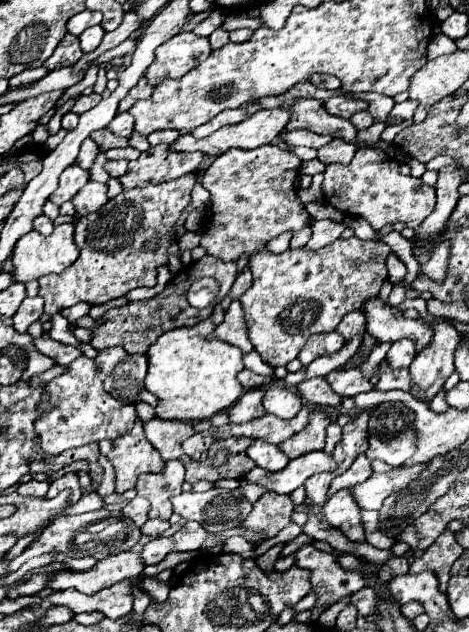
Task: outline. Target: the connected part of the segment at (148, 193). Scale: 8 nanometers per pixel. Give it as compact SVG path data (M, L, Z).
M188 173L168 183L122 191L100 211L80 217L76 221L76 245L80 257L60 275L44 275L38 279L40 297L46 301L44 313L54 315L80 301L102 305L136 287L154 287L158 265L168 263L166 249L174 239L174 223L190 203L190 191L196 181L198 177Z

